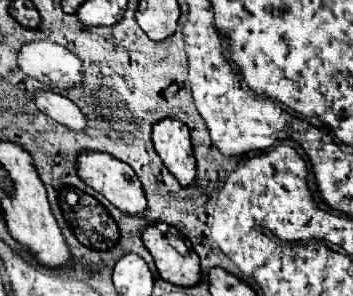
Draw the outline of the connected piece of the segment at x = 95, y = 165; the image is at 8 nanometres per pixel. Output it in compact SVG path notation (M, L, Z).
M83 150L77 156L77 164L75 164L77 176L91 186L93 190L97 190L99 194L103 194L111 204L115 204L119 210L127 212L127 214L141 214L147 208L147 200L143 196L143 188L139 178L135 176L135 172L131 170L129 164L117 160L115 156L107 154L107 152L91 152L91 150Z

